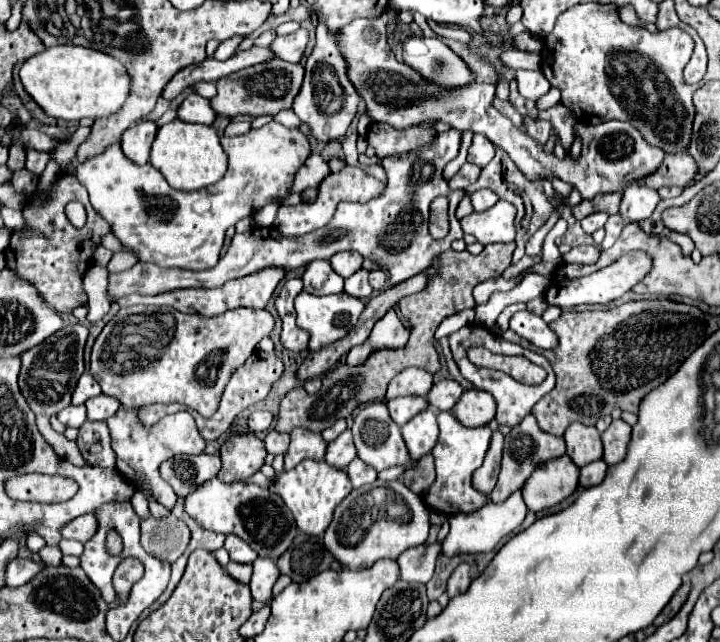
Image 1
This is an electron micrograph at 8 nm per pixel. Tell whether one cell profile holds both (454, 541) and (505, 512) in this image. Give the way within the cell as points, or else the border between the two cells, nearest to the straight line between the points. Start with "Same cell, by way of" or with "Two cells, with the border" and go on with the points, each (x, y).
Same cell, by way of (487, 526)

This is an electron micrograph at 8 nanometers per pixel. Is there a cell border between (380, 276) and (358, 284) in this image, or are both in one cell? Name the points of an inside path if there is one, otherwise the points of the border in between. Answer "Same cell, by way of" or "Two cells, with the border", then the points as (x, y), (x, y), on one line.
Two cells, with the border (370, 272), (368, 279), (371, 283), (371, 286), (373, 287), (374, 293)

